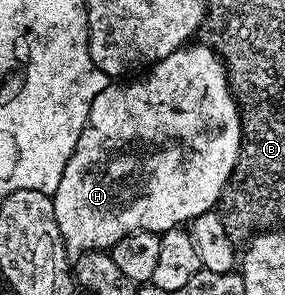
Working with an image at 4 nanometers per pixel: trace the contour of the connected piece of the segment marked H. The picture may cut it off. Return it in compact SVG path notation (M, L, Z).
M187 43L177 48L172 54L168 54L168 58L157 60L137 78L130 78L125 82L107 83L106 88L100 90L100 94L96 94L88 110L88 122L80 134L80 142L76 142L76 150L64 166L64 178L60 178L60 186L52 193L56 210L56 226L60 226L60 234L66 243L67 253L81 254L91 250L102 250L120 242L120 238L133 232L161 234L179 226L189 225L190 221L200 214L215 211L216 205L222 199L222 193L230 183L230 177L234 175L234 169L238 166L238 155L242 153L242 119L238 113L238 104L230 93L225 64L209 44L194 43Z

